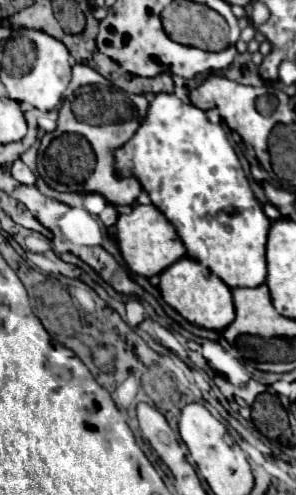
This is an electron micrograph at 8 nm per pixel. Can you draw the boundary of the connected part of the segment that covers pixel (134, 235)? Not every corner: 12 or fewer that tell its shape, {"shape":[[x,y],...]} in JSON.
{"shape":[[153,204],[119,216],[117,242],[147,278],[185,258],[175,226]]}

